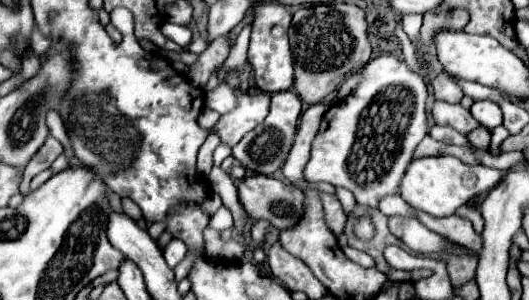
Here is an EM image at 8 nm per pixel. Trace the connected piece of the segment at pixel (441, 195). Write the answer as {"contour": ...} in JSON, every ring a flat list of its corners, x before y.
{"contour":[[419,157,409,163,399,187,399,195,417,211,433,217,449,217,471,197,493,189,505,175,507,171,497,171,483,165,471,167,455,157]]}

